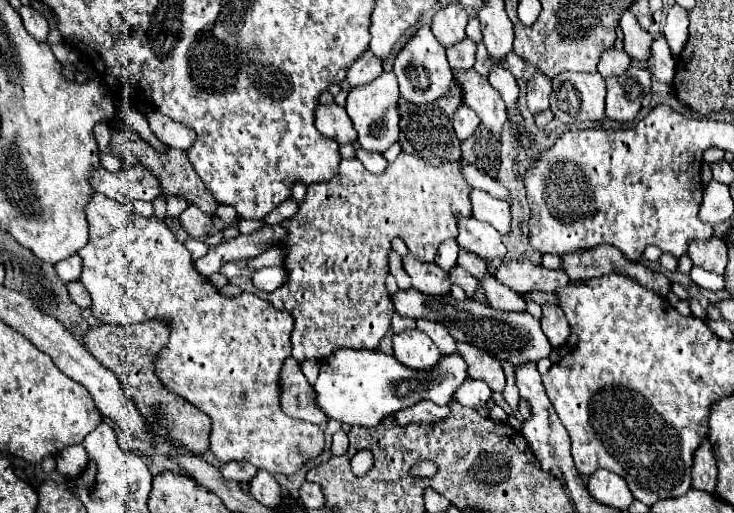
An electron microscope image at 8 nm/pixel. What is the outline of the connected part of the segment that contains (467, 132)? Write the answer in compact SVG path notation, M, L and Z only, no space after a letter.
M461 105L453 117L453 129L455 129L455 135L459 141L465 141L469 139L475 129L479 127L479 119L477 115L467 107L467 105Z

